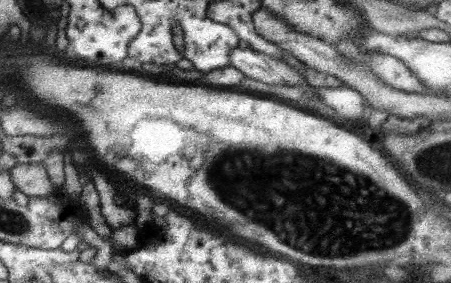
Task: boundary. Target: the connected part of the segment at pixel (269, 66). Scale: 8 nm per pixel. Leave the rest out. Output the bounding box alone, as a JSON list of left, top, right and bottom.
[230,48,306,85]

